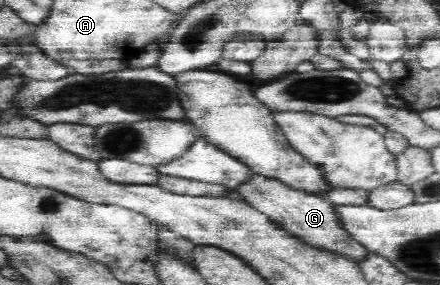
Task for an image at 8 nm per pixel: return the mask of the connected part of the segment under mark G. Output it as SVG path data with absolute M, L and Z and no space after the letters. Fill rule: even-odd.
M249 173L245 181L239 181L233 190L237 197L249 202L253 207L266 213L273 221L279 222L285 229L299 234L312 245L324 246L325 249L336 250L337 253L348 254L349 257L361 259L366 247L345 229L340 218L340 208L324 195L307 189L297 189L287 185L277 177L267 177L265 174Z

